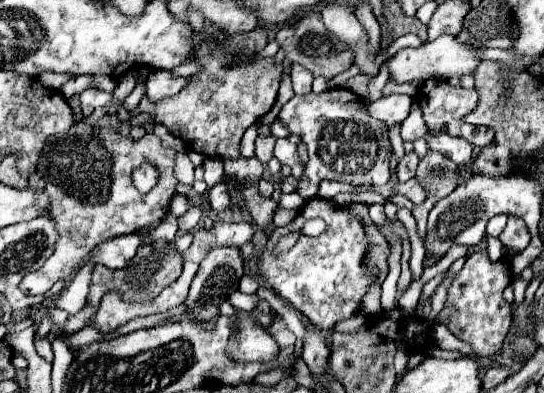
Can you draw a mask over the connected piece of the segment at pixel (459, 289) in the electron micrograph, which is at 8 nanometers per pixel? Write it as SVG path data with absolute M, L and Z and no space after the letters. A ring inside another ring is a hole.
M481 250L467 256L463 270L457 274L447 290L447 304L453 304L457 308L451 320L447 320L447 326L457 338L469 342L477 356L497 354L509 334L511 304L503 298L503 288L511 282L511 278L513 274L511 268L507 268L505 260L493 264L487 258L487 252Z

